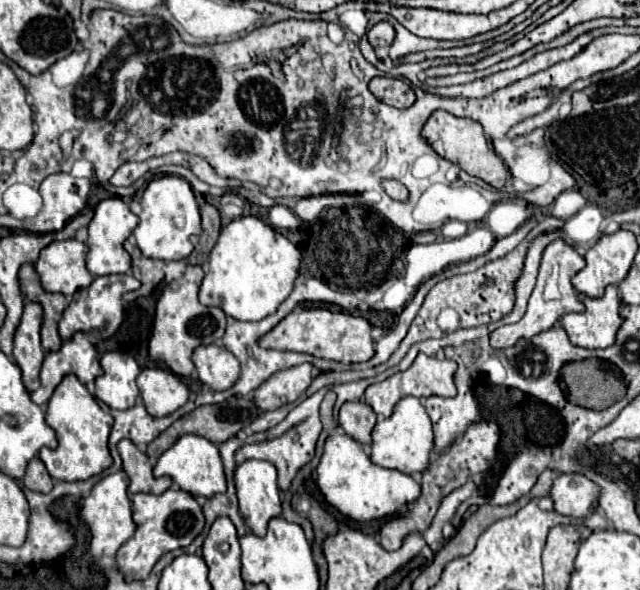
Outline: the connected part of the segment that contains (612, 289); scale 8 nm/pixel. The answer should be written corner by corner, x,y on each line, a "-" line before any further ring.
609,285
605,289
605,295
603,297
587,297
587,295
581,295
581,301
585,303
585,313
569,313
569,315
563,315
561,317
561,323
571,339
573,345
577,347
585,347
585,349
605,349
609,345
613,345
615,337
617,337
617,331
619,327
623,325
623,315
621,315
621,301
619,301
619,291
615,285

